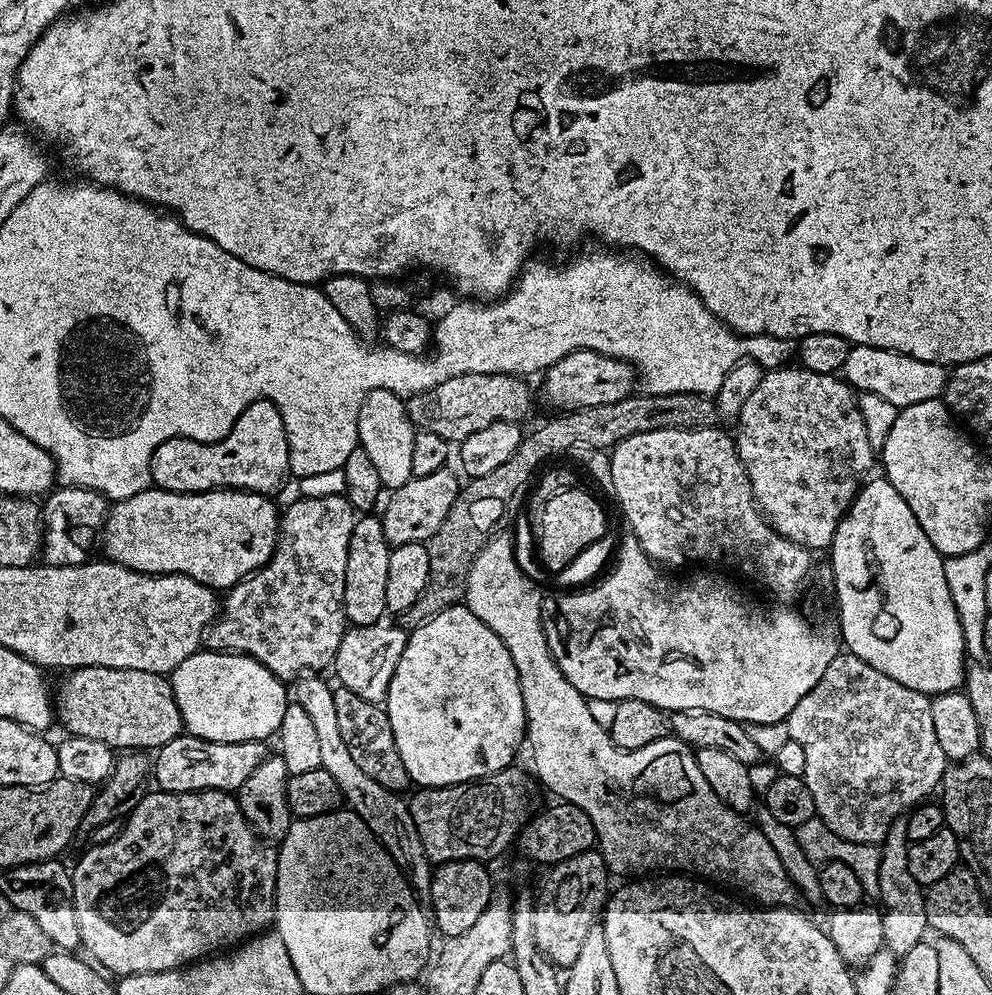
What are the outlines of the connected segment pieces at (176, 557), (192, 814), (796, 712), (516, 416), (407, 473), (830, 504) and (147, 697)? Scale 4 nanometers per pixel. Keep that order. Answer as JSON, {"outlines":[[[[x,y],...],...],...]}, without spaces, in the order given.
{"outlines":[[[[149,486],[144,492],[117,500],[108,509],[102,529],[103,555],[113,564],[151,576],[185,576],[213,590],[227,590],[243,576],[256,572],[276,549],[281,513],[262,492],[238,492],[225,488],[215,492],[167,492]]],[[[181,792],[178,798],[173,800],[176,801],[169,806],[168,816],[140,816],[141,814],[136,814],[131,817],[132,848],[92,846],[89,852],[81,854],[76,868],[71,869],[74,906],[76,907],[83,951],[88,951],[87,955],[101,969],[107,970],[109,973],[116,972],[117,977],[146,974],[147,972],[165,972],[171,968],[182,968],[197,963],[213,954],[220,954],[235,945],[243,944],[245,940],[263,933],[276,918],[277,849],[261,840],[256,835],[256,831],[249,826],[238,806],[235,795],[230,792]]],[[[844,650],[836,655],[834,662],[830,662],[830,666],[826,666],[826,674],[822,674],[822,678],[818,678],[818,686],[814,686],[814,690],[810,690],[810,694],[806,694],[806,698],[802,698],[802,702],[798,702],[798,706],[794,706],[794,710],[790,710],[786,721],[787,739],[798,742],[798,746],[802,746],[802,751],[806,753],[806,770],[802,778],[814,798],[816,816],[824,820],[826,826],[830,826],[830,830],[834,830],[834,834],[838,834],[850,842],[879,845],[899,821],[896,819],[900,815],[901,819],[917,804],[927,801],[931,797],[928,795],[935,788],[937,791],[941,787],[946,761],[942,754],[942,746],[938,746],[938,738],[934,734],[934,722],[930,718],[931,705],[931,699],[918,690],[910,690],[910,686],[902,686],[902,682],[894,682],[894,678],[886,678],[886,674],[874,670],[874,666],[862,662],[862,658],[858,658],[853,652]]],[[[462,374],[434,386],[426,393],[428,400],[427,431],[442,434],[450,442],[470,438],[490,422],[524,422],[532,412],[529,381],[506,374]]],[[[375,388],[370,394],[366,394],[358,414],[359,447],[370,454],[370,459],[378,469],[381,485],[388,490],[401,488],[413,477],[414,438],[417,429],[412,428],[412,420],[408,417],[408,408],[404,404],[407,403],[396,393],[385,388]]],[[[799,366],[774,368],[765,371],[754,394],[746,398],[736,426],[736,453],[750,478],[752,493],[764,519],[779,536],[790,538],[790,542],[809,550],[827,549],[840,519],[851,508],[872,468],[874,449],[866,435],[866,422],[860,413],[857,393],[836,374],[814,374]]],[[[90,666],[74,668],[54,692],[54,712],[64,723],[64,732],[82,738],[98,738],[114,750],[159,750],[163,744],[178,738],[185,731],[178,702],[174,698],[171,679],[159,672],[146,670],[126,670],[125,668],[107,668]]]]}

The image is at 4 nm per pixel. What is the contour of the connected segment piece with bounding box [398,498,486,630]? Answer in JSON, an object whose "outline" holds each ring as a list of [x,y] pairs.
{"outline":[[[457,499],[454,506],[450,506],[446,522],[442,522],[442,526],[438,526],[436,533],[426,541],[430,554],[430,574],[426,578],[426,590],[418,594],[418,602],[414,602],[414,606],[399,613],[399,627],[411,630],[422,626],[430,622],[430,618],[442,614],[442,610],[461,603],[467,597],[470,566],[474,566],[474,558],[478,558],[486,543],[486,535],[473,527],[468,508],[472,508],[472,502]]]}

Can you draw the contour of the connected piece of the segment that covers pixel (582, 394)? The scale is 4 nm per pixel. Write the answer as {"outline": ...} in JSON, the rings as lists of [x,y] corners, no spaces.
{"outline":[[[579,348],[570,354],[560,356],[554,366],[543,373],[544,400],[556,410],[575,410],[603,403],[621,402],[633,395],[638,388],[636,369],[624,360],[595,352],[589,348]]]}

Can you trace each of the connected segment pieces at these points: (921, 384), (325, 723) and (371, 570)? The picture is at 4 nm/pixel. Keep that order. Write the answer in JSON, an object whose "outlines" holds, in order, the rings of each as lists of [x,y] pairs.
{"outlines":[[[[854,344],[849,347],[842,369],[843,379],[857,393],[878,394],[886,398],[886,402],[890,402],[898,410],[906,406],[914,406],[918,402],[941,399],[944,387],[948,384],[949,375],[949,369],[943,364],[922,362],[918,358],[901,352],[865,344]]],[[[305,674],[296,677],[290,684],[291,703],[306,710],[318,737],[318,755],[322,758],[320,767],[323,775],[332,776],[337,790],[348,803],[345,805],[355,812],[356,818],[367,826],[374,839],[383,846],[387,859],[404,873],[417,897],[431,897],[434,865],[426,858],[426,850],[422,850],[422,838],[418,838],[418,826],[414,826],[408,800],[401,793],[386,790],[386,786],[374,782],[374,778],[370,778],[370,774],[366,774],[358,766],[358,762],[354,762],[350,746],[346,746],[346,741],[342,739],[342,730],[338,727],[333,685],[328,685],[324,678],[320,674]]],[[[364,514],[359,517],[350,534],[346,554],[346,590],[344,591],[344,618],[349,625],[365,628],[385,619],[386,577],[390,570],[390,545],[382,530],[380,516]]]]}

